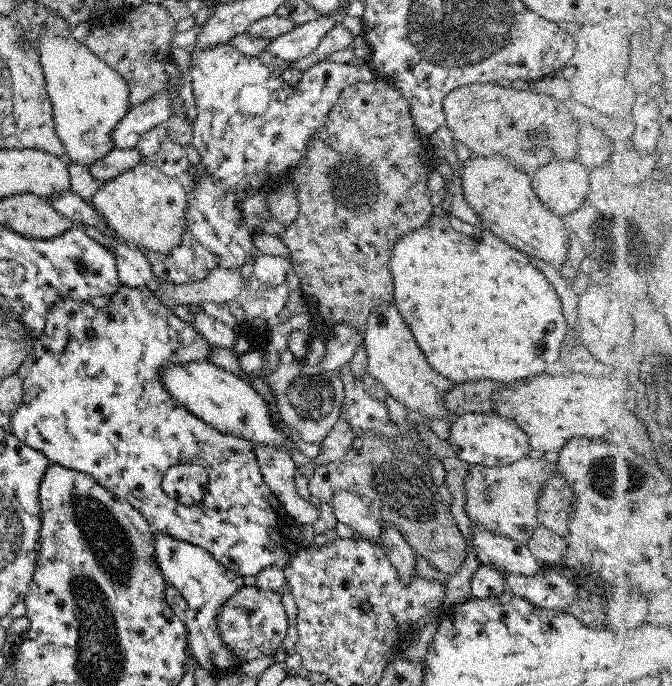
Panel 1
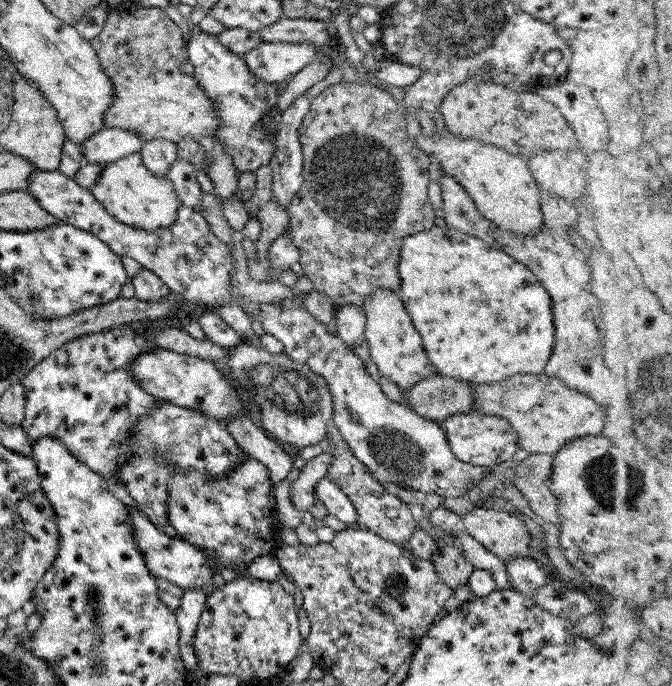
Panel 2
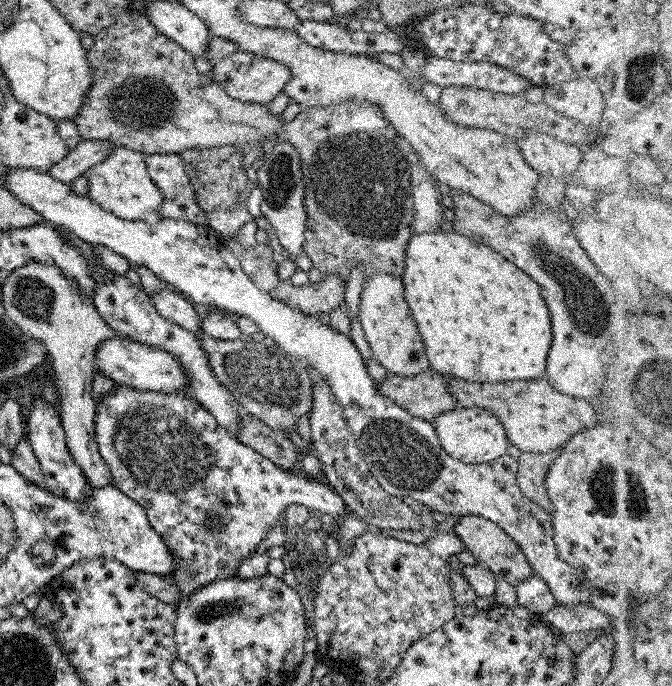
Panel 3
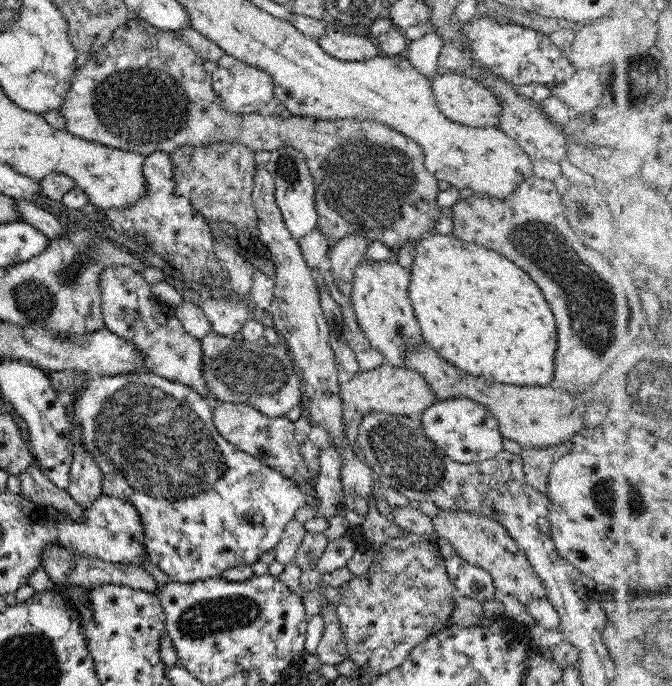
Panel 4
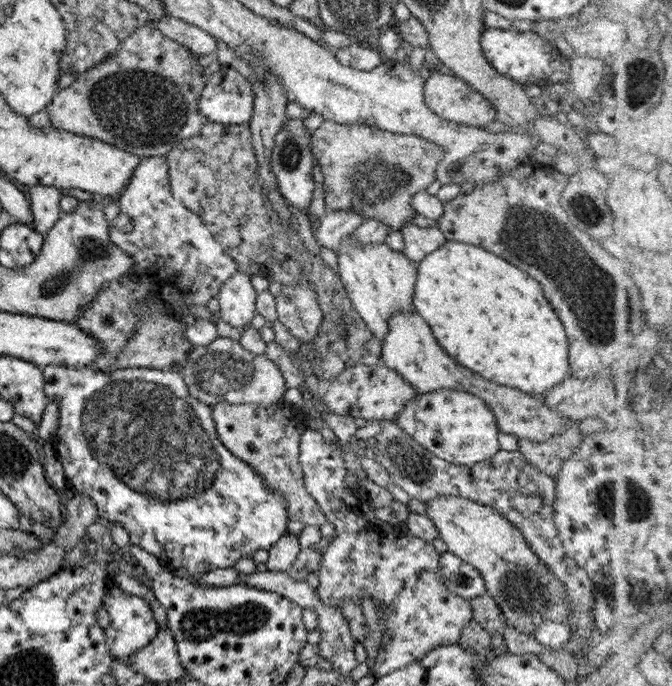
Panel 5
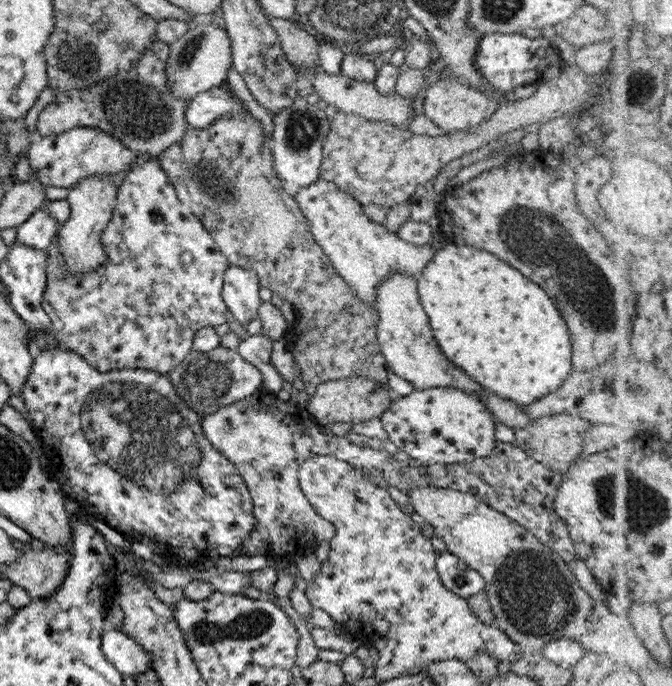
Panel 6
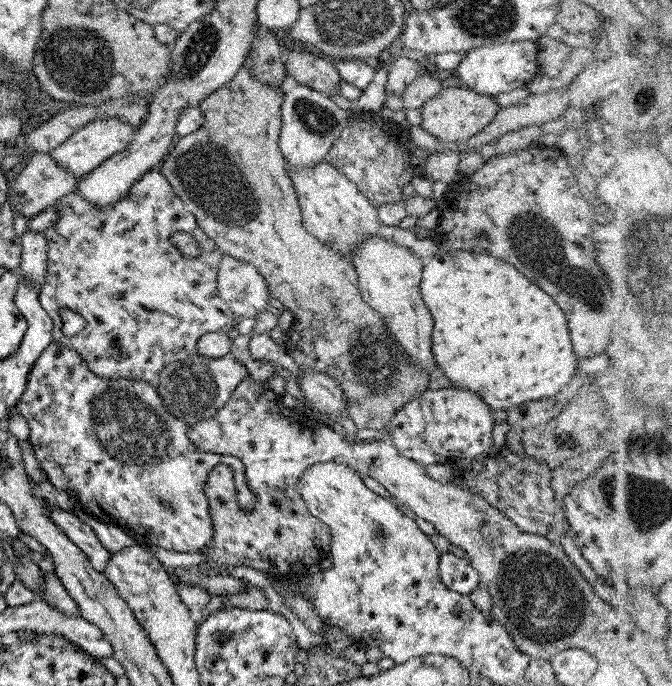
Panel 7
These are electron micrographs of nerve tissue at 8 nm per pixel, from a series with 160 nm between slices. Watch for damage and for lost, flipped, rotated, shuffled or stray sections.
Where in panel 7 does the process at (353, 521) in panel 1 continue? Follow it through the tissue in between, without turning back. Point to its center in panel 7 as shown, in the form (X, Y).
(110, 445)

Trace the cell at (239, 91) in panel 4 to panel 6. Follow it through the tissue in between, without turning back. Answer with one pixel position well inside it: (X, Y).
(206, 107)

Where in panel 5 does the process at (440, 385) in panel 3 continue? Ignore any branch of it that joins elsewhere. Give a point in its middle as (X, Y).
(376, 393)

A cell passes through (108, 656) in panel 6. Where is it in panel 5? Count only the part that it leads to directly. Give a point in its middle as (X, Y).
(158, 660)

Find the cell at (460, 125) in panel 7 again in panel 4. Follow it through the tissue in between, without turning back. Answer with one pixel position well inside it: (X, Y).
(458, 96)

